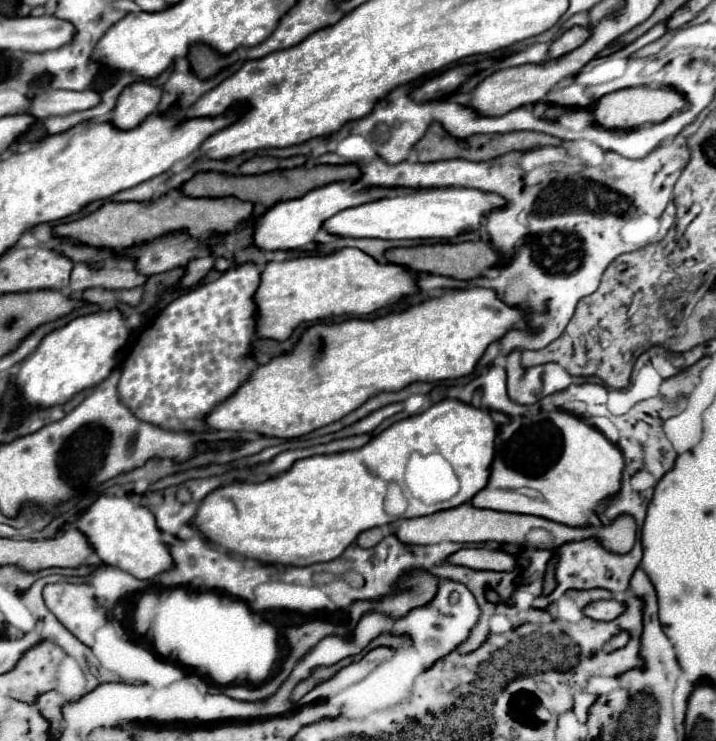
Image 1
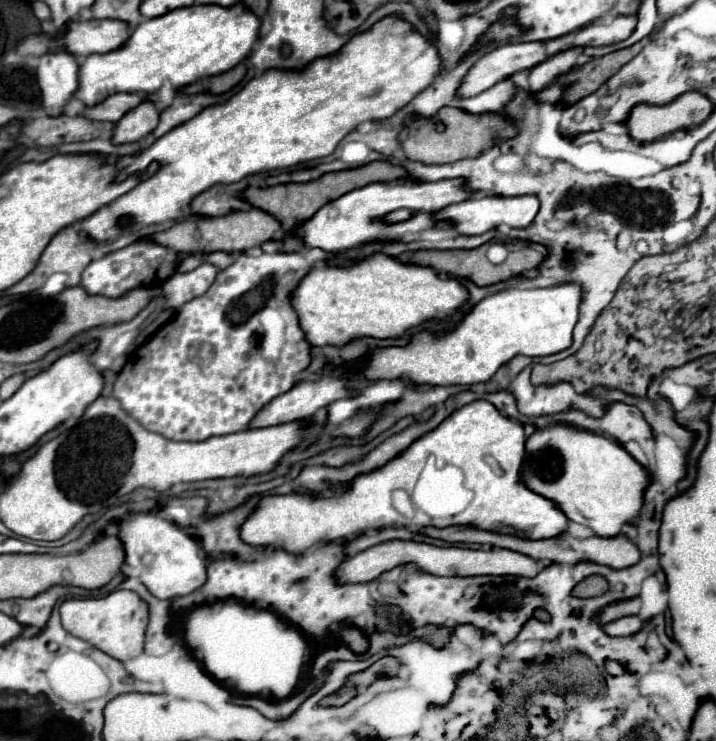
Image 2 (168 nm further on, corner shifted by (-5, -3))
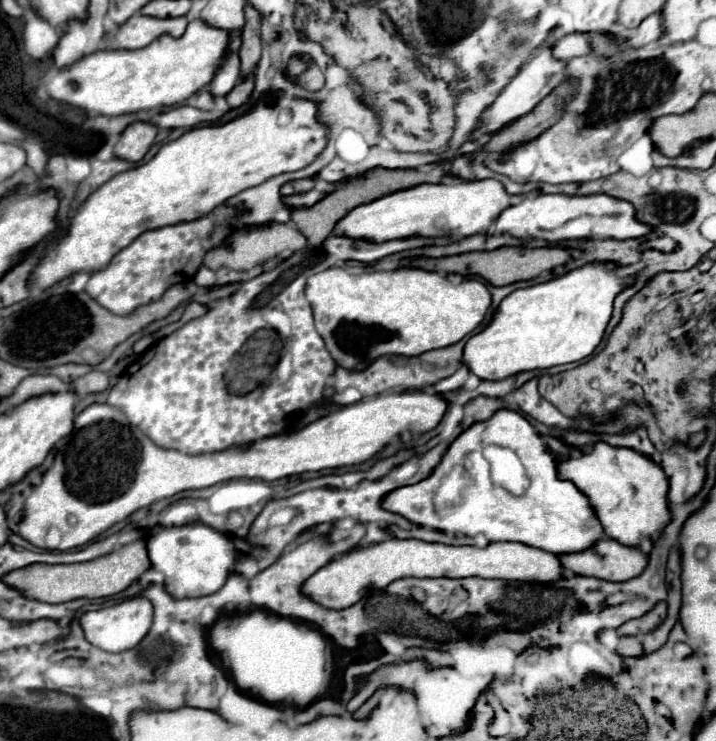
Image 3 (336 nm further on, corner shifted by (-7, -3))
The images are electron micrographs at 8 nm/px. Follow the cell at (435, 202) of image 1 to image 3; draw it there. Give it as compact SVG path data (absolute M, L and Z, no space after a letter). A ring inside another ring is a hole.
M537 195L535 199L525 197L521 203L507 207L507 211L501 211L499 219L495 219L495 233L509 233L513 237L539 237L549 243L557 243L563 239L633 239L649 233L649 225L635 221L635 211L627 201L619 201L609 195Z

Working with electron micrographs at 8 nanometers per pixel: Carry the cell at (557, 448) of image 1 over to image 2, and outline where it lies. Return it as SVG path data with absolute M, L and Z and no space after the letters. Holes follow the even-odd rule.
M551 425L547 429L535 431L527 439L525 447L527 461L521 469L521 479L527 483L529 489L553 499L565 511L565 515L569 515L571 521L593 527L593 531L599 537L617 537L623 525L639 517L645 501L643 495L649 485L649 473L617 441L611 441L609 437L595 435L589 431L579 431L569 425Z

